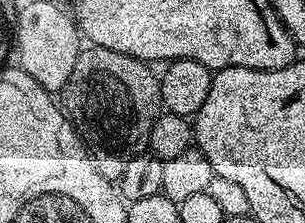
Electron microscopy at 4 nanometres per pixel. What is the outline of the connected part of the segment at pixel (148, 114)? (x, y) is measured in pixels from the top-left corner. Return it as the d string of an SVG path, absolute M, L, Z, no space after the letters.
M87 45L80 50L77 65L73 65L69 81L61 88L61 106L67 118L87 146L97 169L109 180L119 180L125 165L148 150L153 121L161 114L159 75L151 71L154 70L142 59Z

